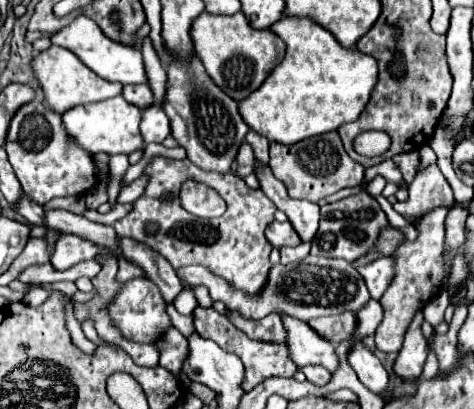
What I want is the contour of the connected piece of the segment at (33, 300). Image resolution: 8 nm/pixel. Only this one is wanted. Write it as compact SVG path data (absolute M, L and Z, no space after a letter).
M33 289L25 295L23 303L31 306L39 306L47 300L48 296L49 292L44 289Z

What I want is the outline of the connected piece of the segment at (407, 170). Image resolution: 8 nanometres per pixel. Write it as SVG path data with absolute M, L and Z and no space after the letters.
M409 151L409 153L399 153L397 157L393 157L393 161L397 163L397 167L401 169L403 177L407 183L411 183L417 175L417 165L419 165L419 157L417 151Z

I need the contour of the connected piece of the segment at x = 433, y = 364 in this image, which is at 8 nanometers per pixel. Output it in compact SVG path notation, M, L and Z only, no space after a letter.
M429 350L425 365L423 367L423 373L421 373L421 379L432 378L437 373L437 358L432 350Z

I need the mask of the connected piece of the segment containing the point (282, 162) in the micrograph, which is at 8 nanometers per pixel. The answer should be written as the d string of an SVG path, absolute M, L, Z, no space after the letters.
M337 131L325 133L325 135L309 139L309 141L299 141L297 145L271 143L269 155L271 155L269 165L275 173L275 177L285 183L287 193L293 199L307 199L311 203L317 203L319 199L329 197L331 193L339 191L339 189L355 187L355 185L361 185L361 181L363 181L365 169L345 153Z

